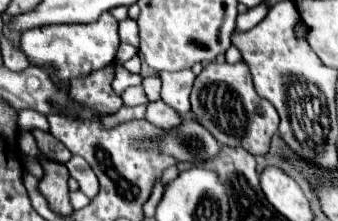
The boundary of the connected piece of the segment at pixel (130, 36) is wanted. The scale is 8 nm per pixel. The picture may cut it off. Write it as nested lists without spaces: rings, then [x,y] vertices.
[[[127,18],[123,22],[119,22],[119,40],[139,46],[139,30],[137,30],[137,22]]]

